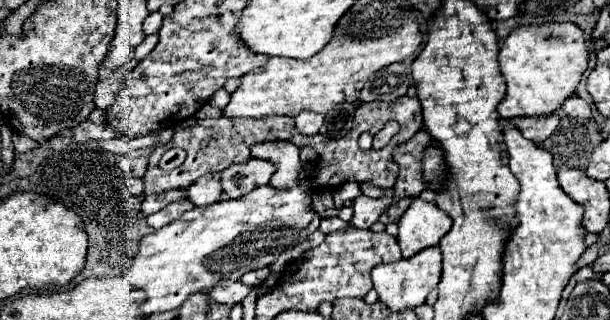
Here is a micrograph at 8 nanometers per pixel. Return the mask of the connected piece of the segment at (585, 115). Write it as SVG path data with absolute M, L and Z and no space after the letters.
M570 96L568 100L564 100L562 104L562 112L566 116L574 116L574 118L582 118L582 120L588 120L592 114L590 114L590 106L588 102L584 102L580 96Z

